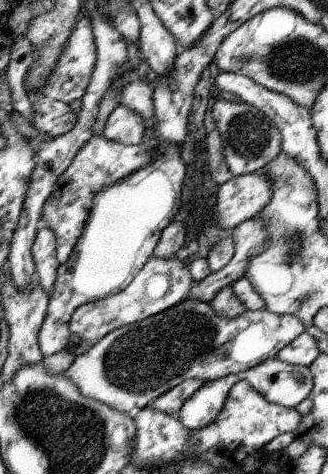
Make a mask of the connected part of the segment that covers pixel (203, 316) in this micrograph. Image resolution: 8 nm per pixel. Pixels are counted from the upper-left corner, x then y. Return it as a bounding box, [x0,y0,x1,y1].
[62,299,306,414]

